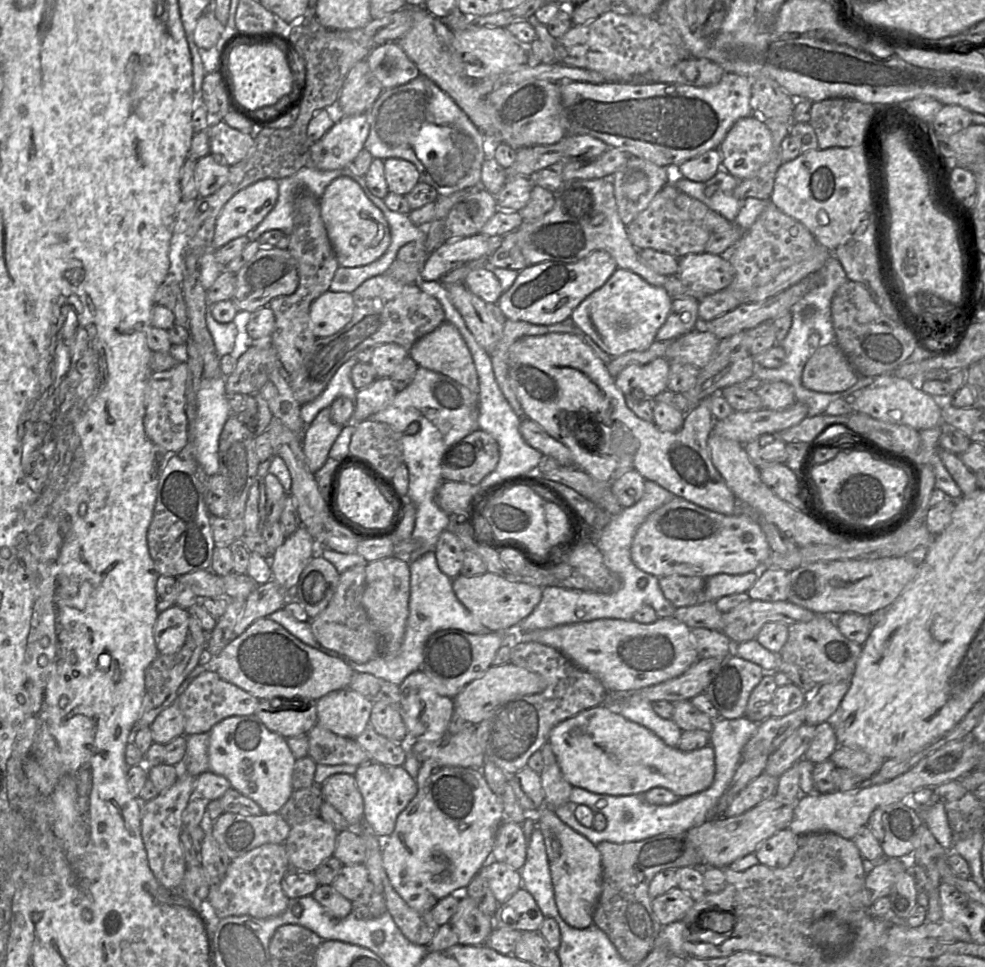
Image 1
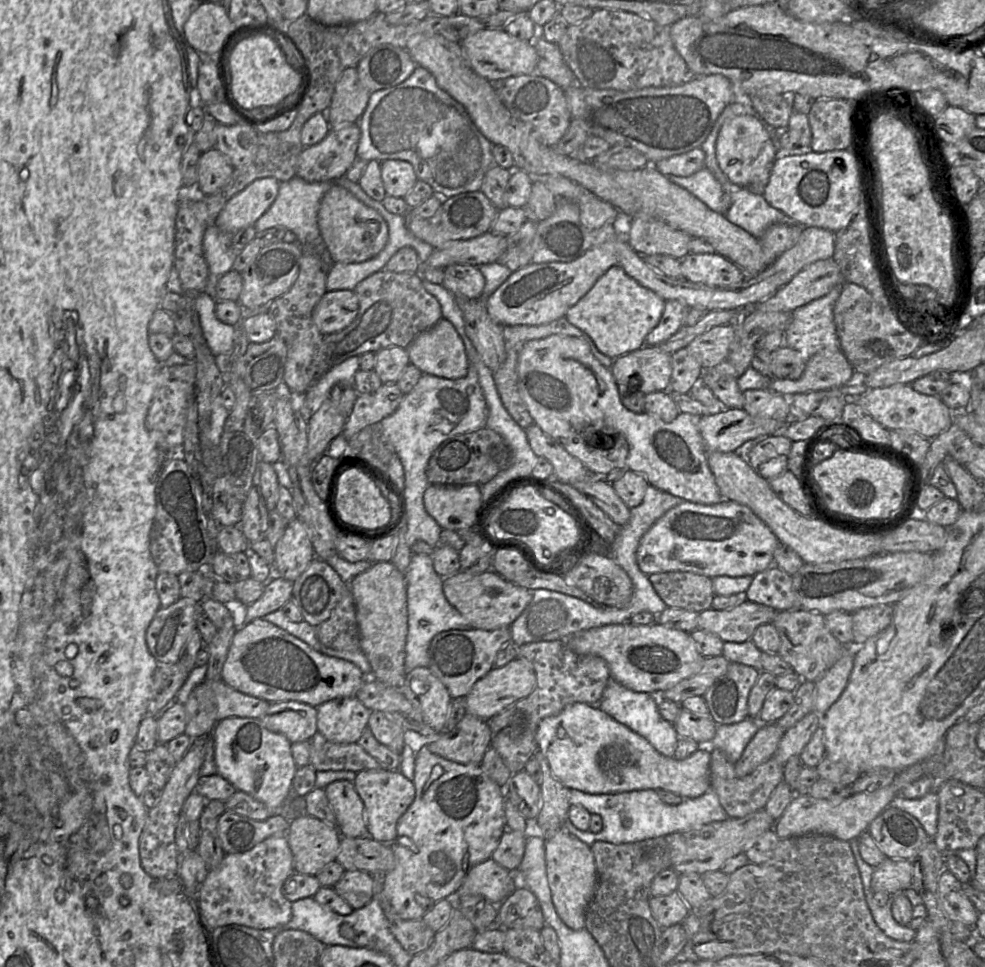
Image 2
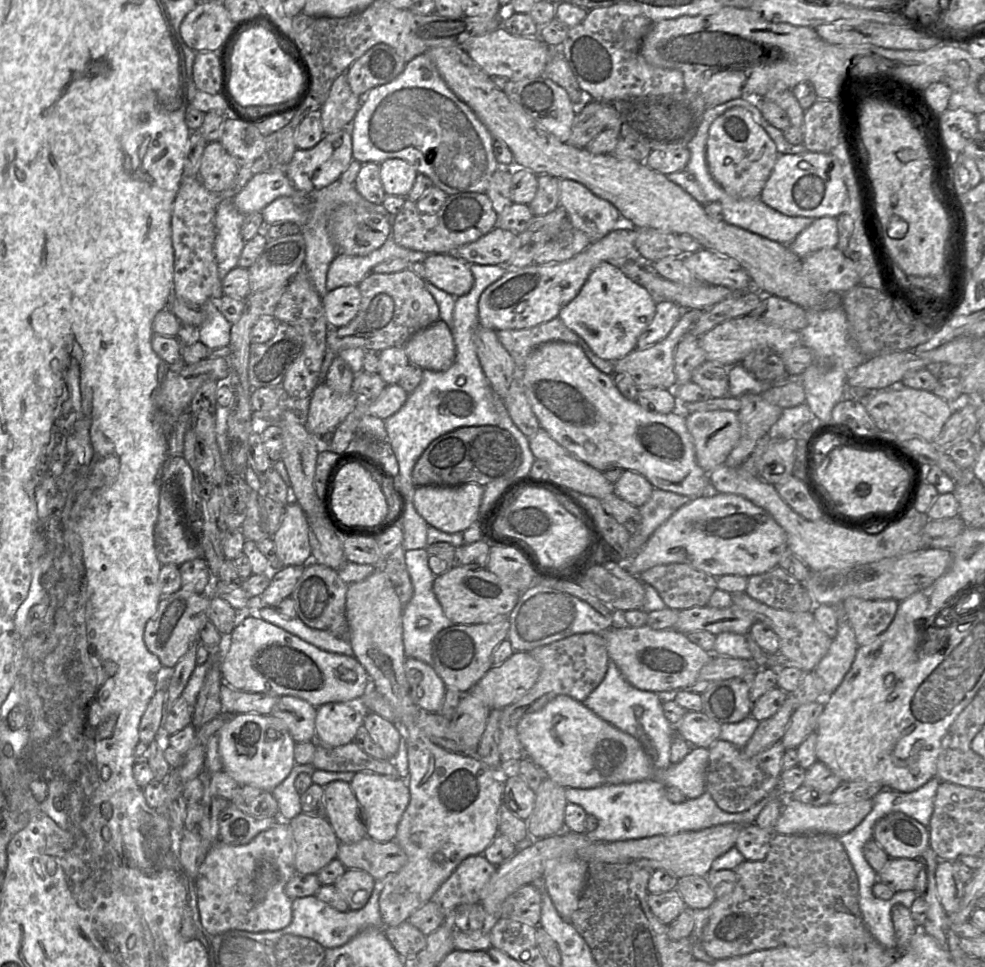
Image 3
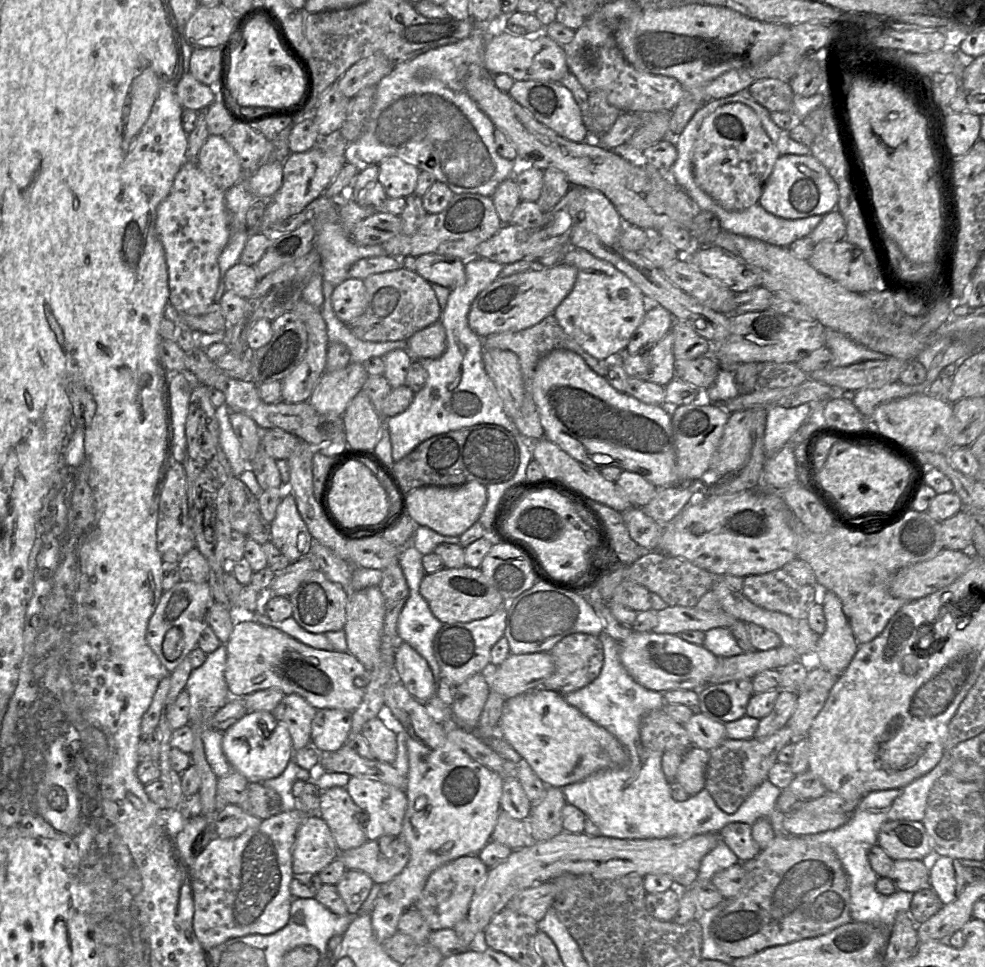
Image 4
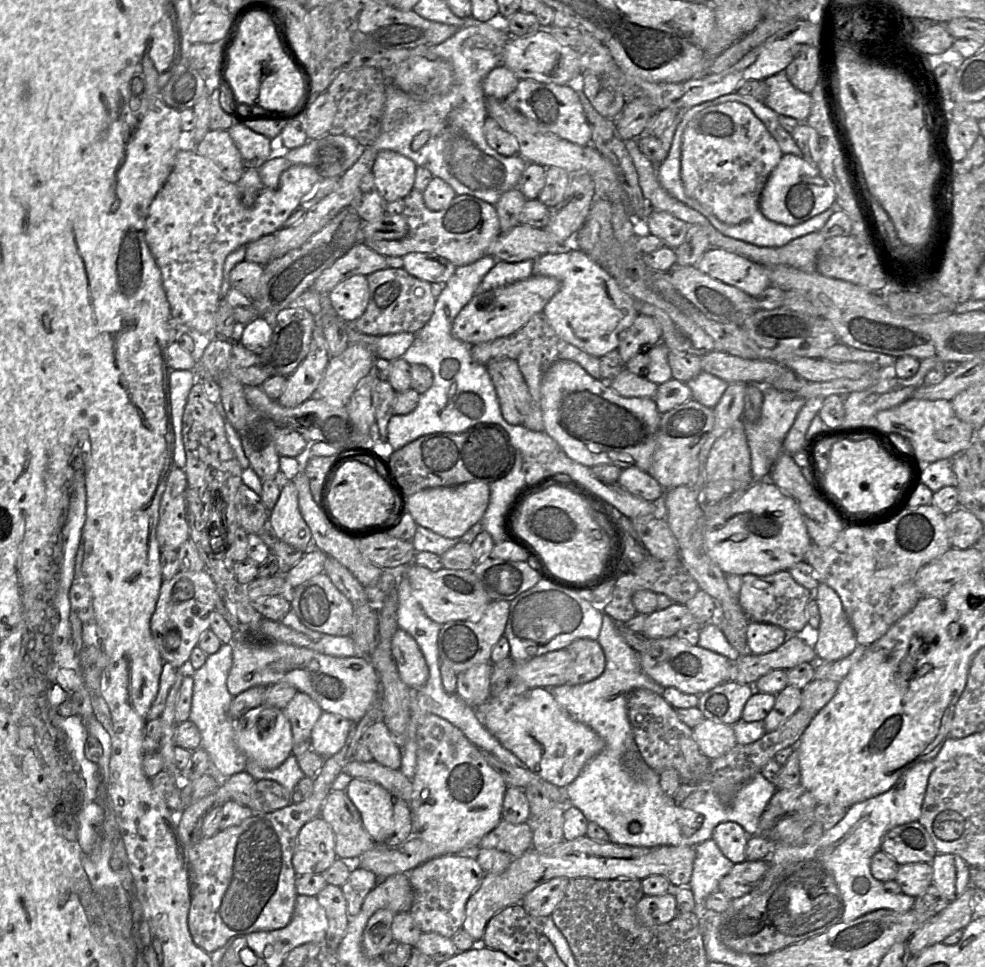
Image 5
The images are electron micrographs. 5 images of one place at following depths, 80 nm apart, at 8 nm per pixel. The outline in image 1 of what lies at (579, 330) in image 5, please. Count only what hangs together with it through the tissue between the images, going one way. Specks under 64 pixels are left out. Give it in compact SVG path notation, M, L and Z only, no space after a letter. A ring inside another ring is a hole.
M618 267L601 288L573 310L570 318L613 358L648 349L666 321L672 301L672 296L664 288L653 286L638 274Z

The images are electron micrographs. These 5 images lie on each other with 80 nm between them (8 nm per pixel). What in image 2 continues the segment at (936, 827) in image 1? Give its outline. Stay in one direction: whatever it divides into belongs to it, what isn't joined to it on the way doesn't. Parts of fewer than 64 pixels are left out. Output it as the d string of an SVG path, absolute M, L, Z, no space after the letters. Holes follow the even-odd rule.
M930 791L919 799L908 799L899 795L889 804L889 807L901 809L914 816L922 825L929 838L937 833L938 796Z

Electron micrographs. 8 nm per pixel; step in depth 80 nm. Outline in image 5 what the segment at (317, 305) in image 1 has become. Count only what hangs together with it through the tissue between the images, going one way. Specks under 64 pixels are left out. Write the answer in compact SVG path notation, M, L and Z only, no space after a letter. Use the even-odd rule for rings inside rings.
M354 275L338 283L329 293L336 313L347 323L353 323L365 312L369 302L368 279Z

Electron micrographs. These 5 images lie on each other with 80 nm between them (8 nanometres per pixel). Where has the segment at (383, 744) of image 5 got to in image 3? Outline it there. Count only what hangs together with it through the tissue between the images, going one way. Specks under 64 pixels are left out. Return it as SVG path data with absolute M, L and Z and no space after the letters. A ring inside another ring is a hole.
M368 712L365 715L363 727L368 731L372 740L382 748L389 760L393 761L402 737L402 730L399 726L376 713Z

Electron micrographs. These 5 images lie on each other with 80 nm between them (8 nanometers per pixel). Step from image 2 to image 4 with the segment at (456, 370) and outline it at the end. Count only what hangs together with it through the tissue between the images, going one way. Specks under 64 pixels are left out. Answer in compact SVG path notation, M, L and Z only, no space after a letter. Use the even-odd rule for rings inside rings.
M441 322L416 332L407 340L407 351L413 360L439 358L447 347L446 331Z

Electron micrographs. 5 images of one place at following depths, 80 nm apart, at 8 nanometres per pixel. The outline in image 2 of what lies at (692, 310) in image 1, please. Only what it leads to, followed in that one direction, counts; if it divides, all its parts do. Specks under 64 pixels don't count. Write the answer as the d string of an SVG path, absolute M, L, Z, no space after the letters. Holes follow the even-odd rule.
M676 300L665 301L657 326L646 336L644 346L658 346L676 334L685 323L689 308Z

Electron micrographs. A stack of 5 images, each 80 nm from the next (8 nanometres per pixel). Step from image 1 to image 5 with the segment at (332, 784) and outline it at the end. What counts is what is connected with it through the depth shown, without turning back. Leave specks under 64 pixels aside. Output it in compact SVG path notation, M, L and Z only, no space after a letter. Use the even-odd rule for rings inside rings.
M331 790L320 817L333 831L339 859L354 863L375 844L363 826L359 811L345 791Z

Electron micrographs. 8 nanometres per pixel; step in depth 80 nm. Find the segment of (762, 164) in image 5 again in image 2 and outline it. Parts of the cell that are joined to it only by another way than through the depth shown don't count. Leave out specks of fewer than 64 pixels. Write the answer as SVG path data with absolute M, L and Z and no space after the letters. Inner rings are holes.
M737 115L726 120L716 140L717 163L734 185L748 187L753 182L767 185L772 166L778 157L778 148L769 131L753 115Z

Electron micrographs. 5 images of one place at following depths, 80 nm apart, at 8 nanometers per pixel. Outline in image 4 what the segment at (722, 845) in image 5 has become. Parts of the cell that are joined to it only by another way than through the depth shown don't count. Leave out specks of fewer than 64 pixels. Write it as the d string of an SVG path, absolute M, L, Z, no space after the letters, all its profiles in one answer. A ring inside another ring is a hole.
M729 823L720 830L719 836L737 856L739 862L751 860L761 852L752 838L752 826L748 824Z

